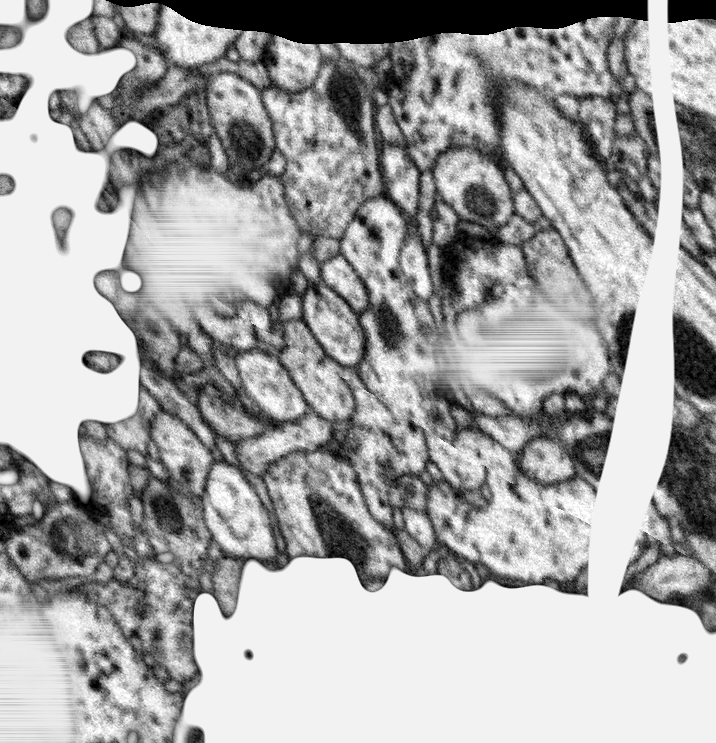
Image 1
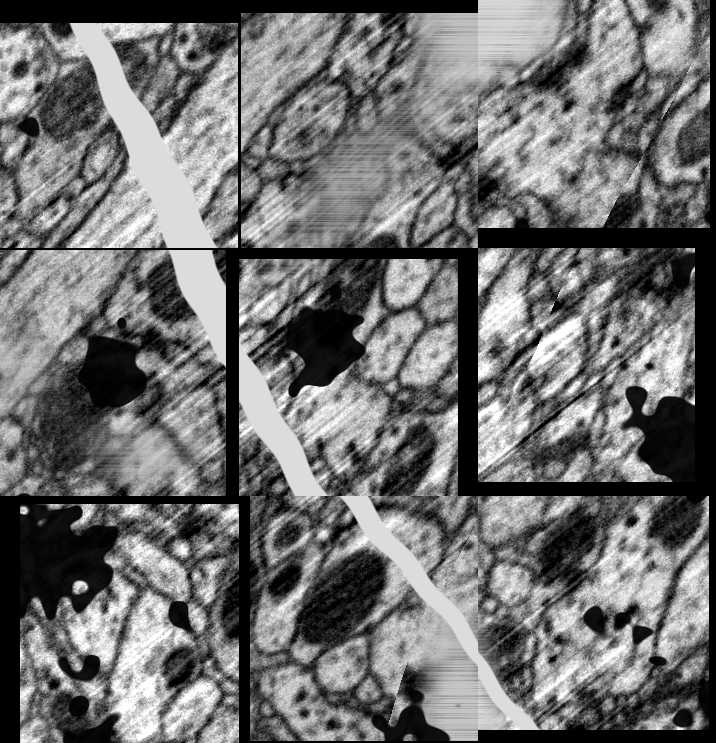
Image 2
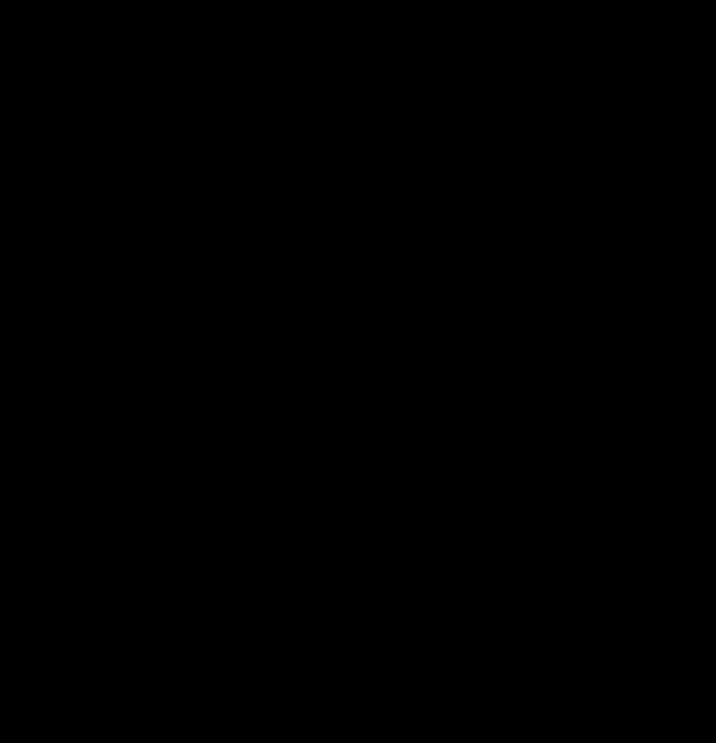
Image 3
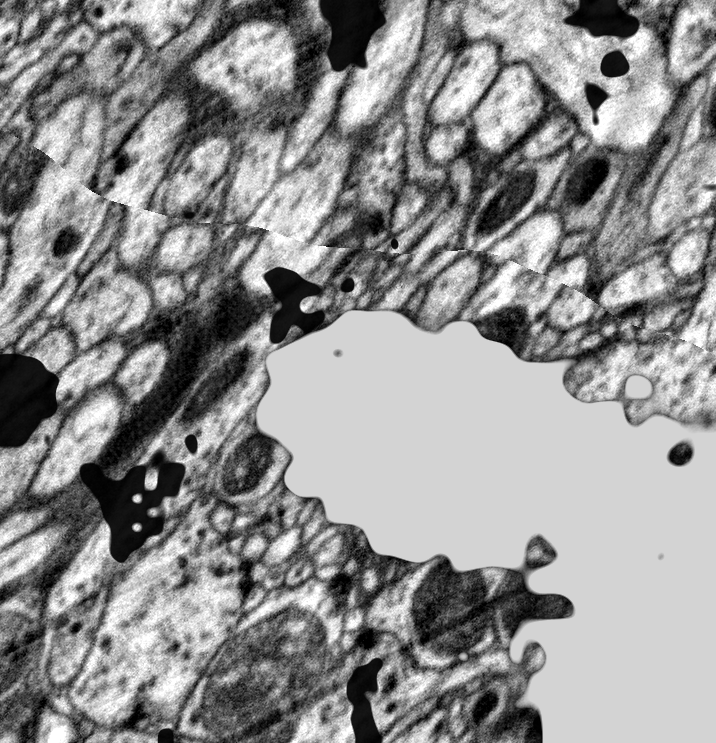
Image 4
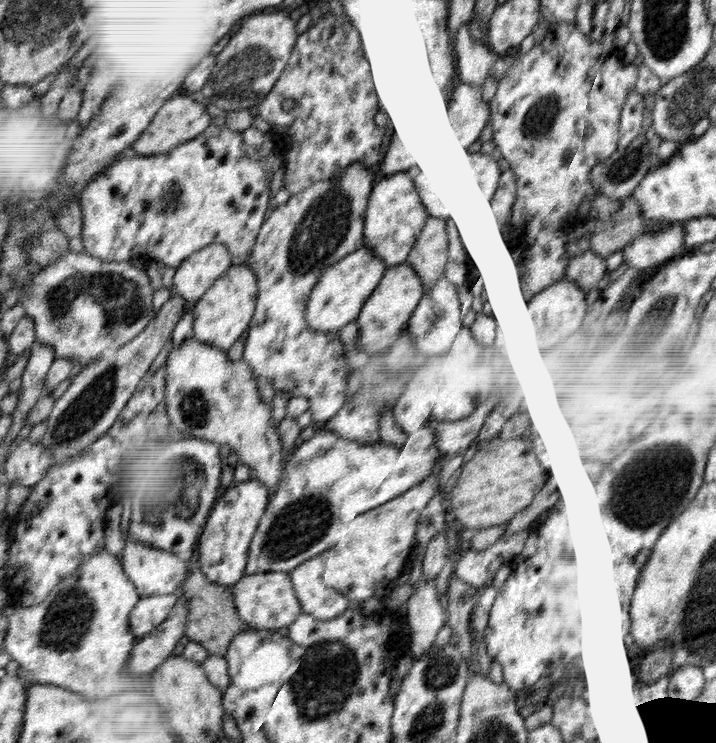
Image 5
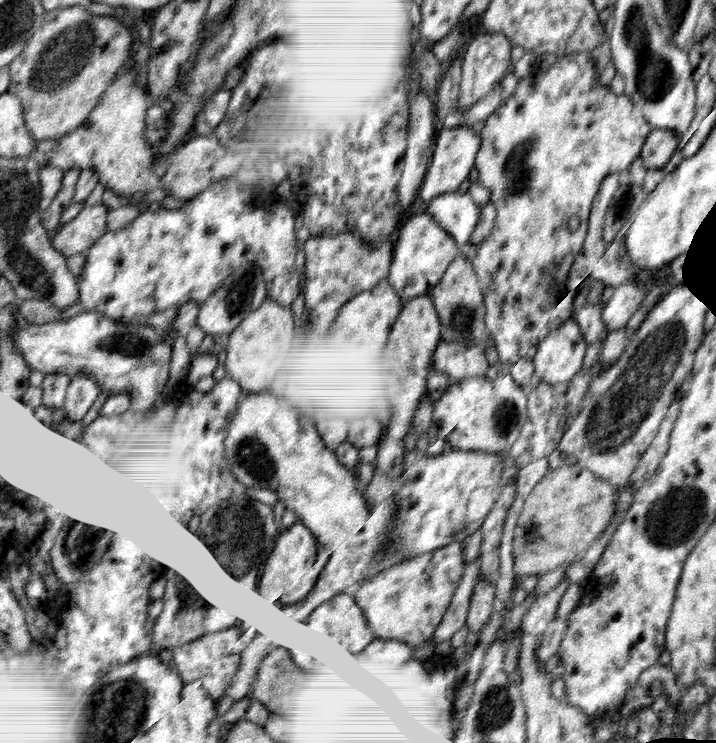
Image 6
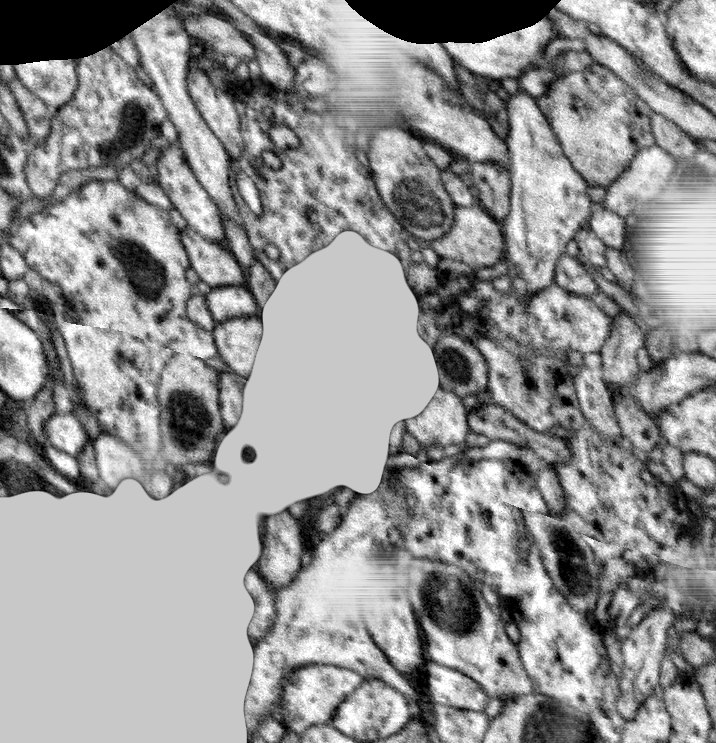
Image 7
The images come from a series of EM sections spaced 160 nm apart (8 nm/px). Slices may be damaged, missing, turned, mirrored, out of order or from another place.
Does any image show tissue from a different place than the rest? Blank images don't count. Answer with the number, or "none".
4

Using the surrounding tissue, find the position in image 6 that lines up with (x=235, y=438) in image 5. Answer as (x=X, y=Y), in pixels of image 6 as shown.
(x=285, y=484)

